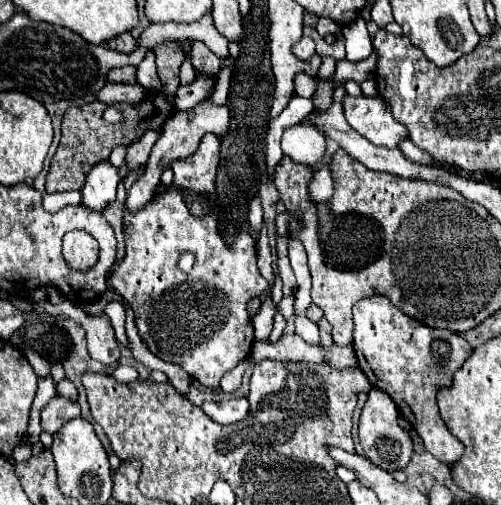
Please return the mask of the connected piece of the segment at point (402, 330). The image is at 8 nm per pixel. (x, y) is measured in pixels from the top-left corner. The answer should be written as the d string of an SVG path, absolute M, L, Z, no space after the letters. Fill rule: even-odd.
M370 296L354 304L354 352L370 384L392 396L400 414L422 438L426 450L444 464L454 464L464 448L438 414L436 390L438 386L450 386L454 372L472 352L470 344L452 330L430 328L406 316L386 296Z

